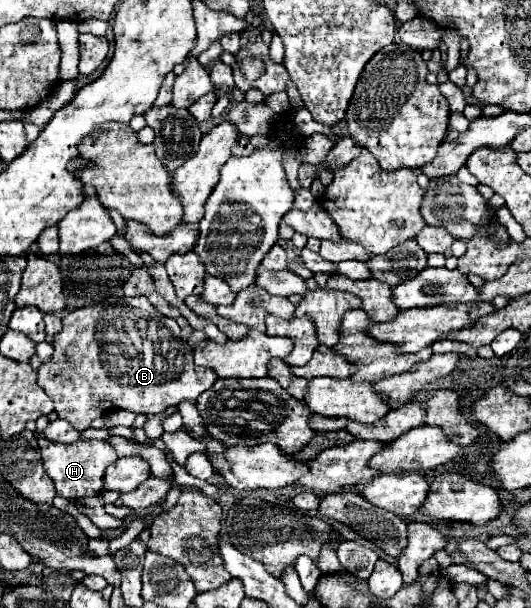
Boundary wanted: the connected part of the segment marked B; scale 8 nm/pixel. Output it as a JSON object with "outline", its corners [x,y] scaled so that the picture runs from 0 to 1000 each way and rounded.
{"outline":[[[226,493],[207,503],[158,503],[143,507],[117,523],[117,546],[102,556],[102,586],[72,609],[72,632],[98,655],[102,674],[113,688],[136,694],[143,707],[162,707],[177,688],[192,678],[226,671],[264,681],[294,681],[316,668],[331,668],[343,658],[369,658],[407,628],[407,612],[369,602],[362,579],[331,579],[339,566],[350,566],[339,553],[339,536],[309,520],[290,520],[275,507],[249,507],[249,497]]]}

